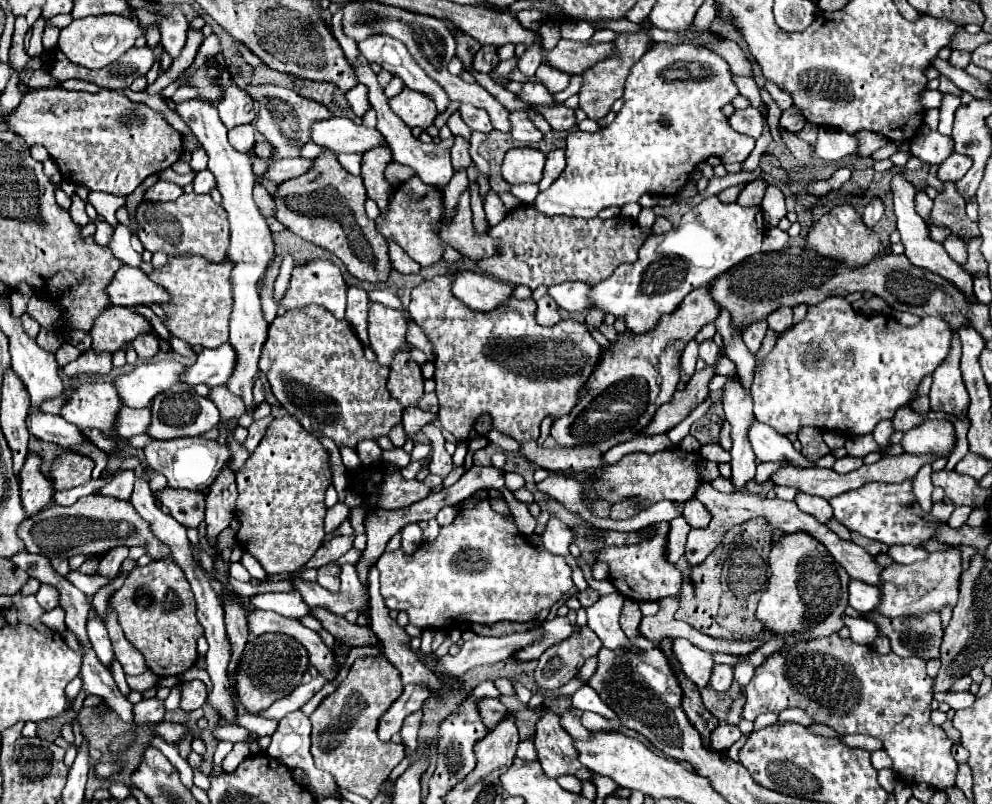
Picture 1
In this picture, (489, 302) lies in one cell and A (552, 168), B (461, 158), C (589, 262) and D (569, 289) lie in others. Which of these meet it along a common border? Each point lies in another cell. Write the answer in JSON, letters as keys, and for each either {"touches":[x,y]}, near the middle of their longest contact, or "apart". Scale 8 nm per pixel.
{"A":"apart","B":"apart","C":{"touches":[496,278]},"D":"apart"}

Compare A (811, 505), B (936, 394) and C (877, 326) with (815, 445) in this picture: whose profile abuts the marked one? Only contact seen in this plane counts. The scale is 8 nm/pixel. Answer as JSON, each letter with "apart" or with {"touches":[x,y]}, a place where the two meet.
{"A":"apart","B":"apart","C":{"touches":[811,427]}}

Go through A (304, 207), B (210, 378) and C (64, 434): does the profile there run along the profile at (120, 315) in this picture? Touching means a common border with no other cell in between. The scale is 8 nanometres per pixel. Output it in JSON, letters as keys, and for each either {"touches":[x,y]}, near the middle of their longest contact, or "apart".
{"A":"apart","B":"apart","C":"apart"}

